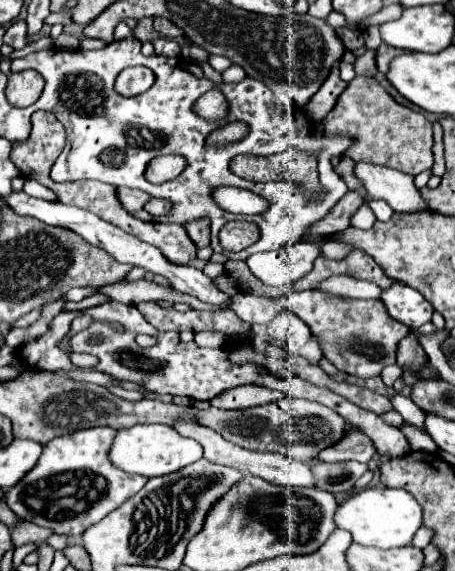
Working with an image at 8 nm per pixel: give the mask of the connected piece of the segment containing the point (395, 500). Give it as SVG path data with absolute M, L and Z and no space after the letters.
M378 467L370 468L374 472L373 479L362 490L356 491L344 503L338 505L334 515L336 527L350 531L352 539L360 545L378 547L378 549L392 549L392 547L406 547L410 545L414 533L422 525L422 509L416 499L402 489L388 489L380 482Z

